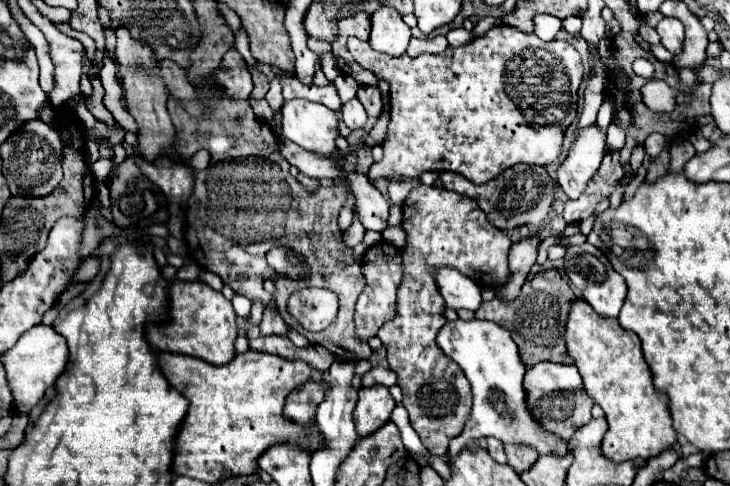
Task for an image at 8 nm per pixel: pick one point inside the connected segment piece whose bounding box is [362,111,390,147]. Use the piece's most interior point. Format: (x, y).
(376, 135)

